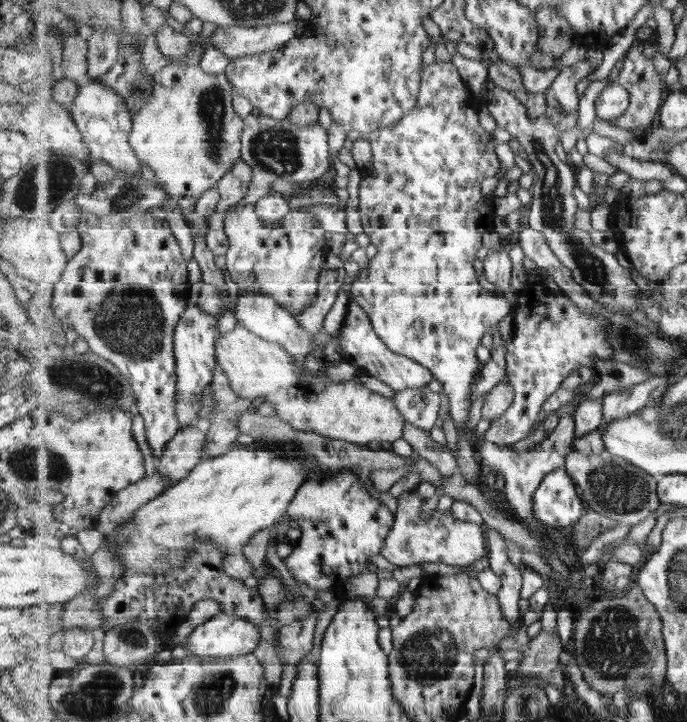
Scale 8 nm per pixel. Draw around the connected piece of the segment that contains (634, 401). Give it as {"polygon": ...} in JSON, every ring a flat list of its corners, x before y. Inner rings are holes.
{"polygon":[[655,377,647,380,647,382,641,382,633,388,605,394,603,396,604,420,606,422,615,422,615,420,629,418,629,416,637,414,637,412,652,404,649,396,655,388,660,386,662,386,661,378]]}

